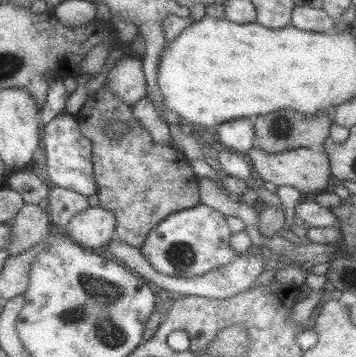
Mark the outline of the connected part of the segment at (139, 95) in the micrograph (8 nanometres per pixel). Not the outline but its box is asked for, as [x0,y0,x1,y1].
[104,56,147,105]

